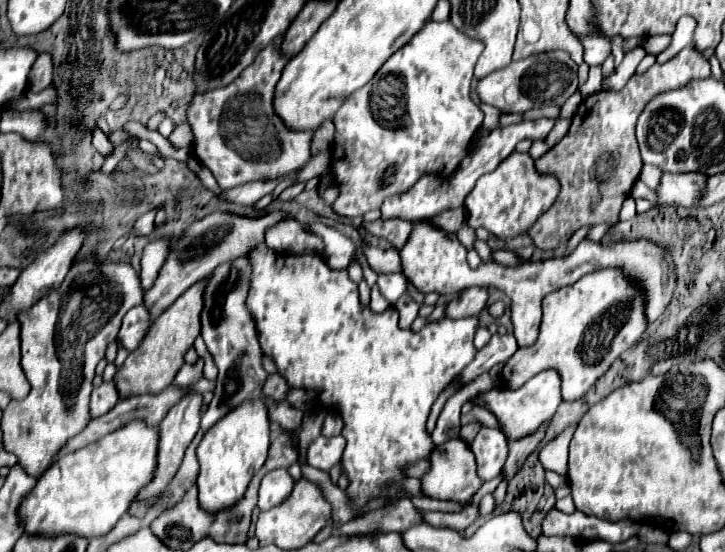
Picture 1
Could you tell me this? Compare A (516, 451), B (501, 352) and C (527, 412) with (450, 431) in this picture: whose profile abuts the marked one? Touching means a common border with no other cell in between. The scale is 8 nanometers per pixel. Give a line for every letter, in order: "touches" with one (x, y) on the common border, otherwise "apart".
A: apart
B: touches (474, 379)
C: touches (484, 390)

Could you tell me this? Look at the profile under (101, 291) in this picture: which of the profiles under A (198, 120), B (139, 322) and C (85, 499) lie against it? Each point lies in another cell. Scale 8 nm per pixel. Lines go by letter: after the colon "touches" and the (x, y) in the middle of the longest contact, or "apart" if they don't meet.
A: apart
B: touches (124, 316)
C: touches (44, 470)

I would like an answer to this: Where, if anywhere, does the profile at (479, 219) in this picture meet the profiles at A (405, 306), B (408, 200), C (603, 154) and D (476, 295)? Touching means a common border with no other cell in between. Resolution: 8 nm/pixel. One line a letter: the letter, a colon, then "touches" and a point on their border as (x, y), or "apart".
A: apart
B: touches (483, 175)
C: touches (554, 198)
D: apart

